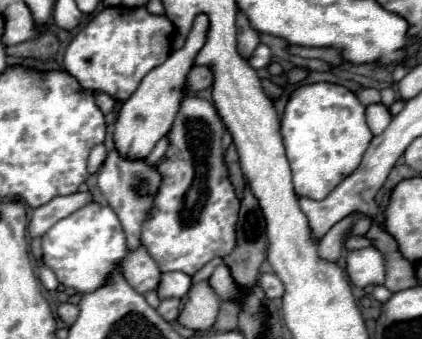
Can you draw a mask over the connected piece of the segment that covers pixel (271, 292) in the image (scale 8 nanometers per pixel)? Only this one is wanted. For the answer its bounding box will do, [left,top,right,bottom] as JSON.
[258,274,284,298]

